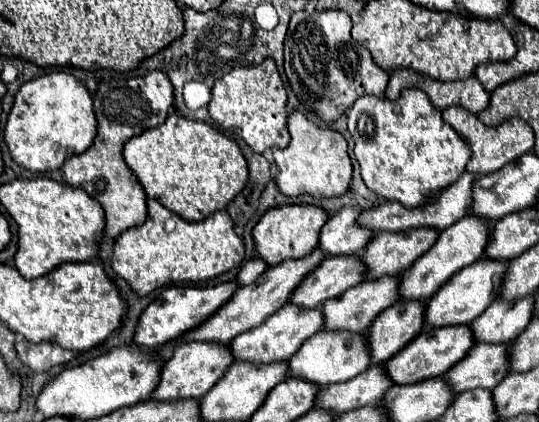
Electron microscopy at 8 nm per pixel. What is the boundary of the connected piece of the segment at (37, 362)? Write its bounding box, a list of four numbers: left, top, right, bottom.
[16,340,72,372]

